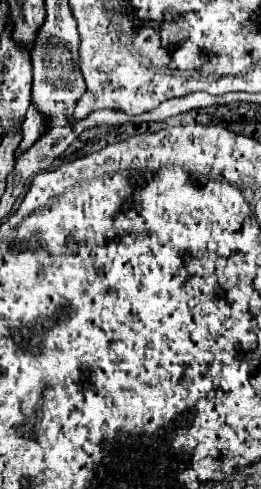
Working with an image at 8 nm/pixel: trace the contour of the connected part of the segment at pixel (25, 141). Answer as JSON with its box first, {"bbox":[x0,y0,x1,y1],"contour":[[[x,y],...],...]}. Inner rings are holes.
{"bbox":[16,108,44,154],"contour":[[[28,108],[26,120],[22,124],[22,132],[24,132],[24,138],[22,138],[16,154],[24,152],[24,148],[30,148],[36,142],[36,138],[40,136],[40,132],[44,132],[44,118],[34,108]]]}

